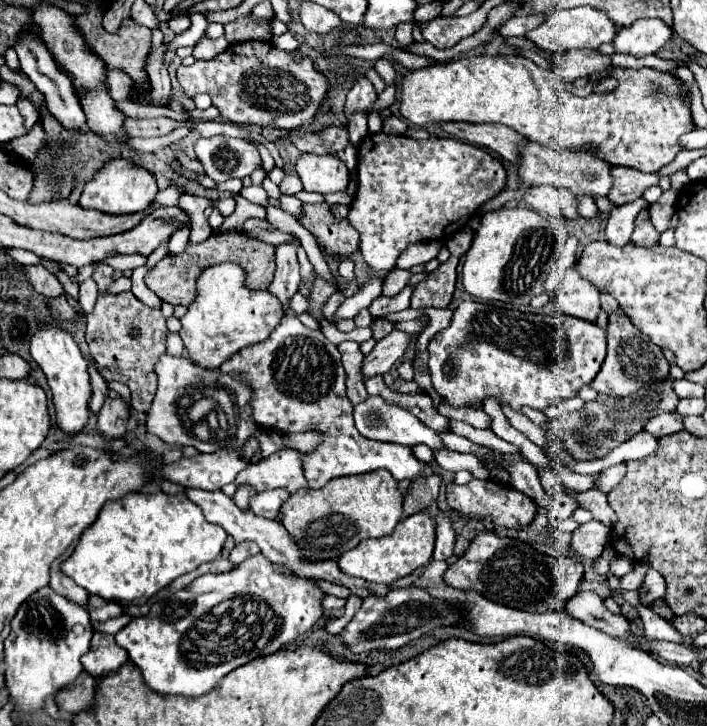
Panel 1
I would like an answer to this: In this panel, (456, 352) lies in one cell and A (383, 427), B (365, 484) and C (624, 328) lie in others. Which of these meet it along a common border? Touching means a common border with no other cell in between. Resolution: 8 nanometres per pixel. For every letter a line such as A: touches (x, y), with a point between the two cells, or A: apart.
A: apart
B: apart
C: touches (604, 358)

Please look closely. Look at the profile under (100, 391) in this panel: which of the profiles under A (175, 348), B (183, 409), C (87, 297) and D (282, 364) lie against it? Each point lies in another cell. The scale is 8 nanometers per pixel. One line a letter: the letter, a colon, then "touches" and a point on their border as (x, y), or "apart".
A: apart
B: apart
C: apart
D: apart

